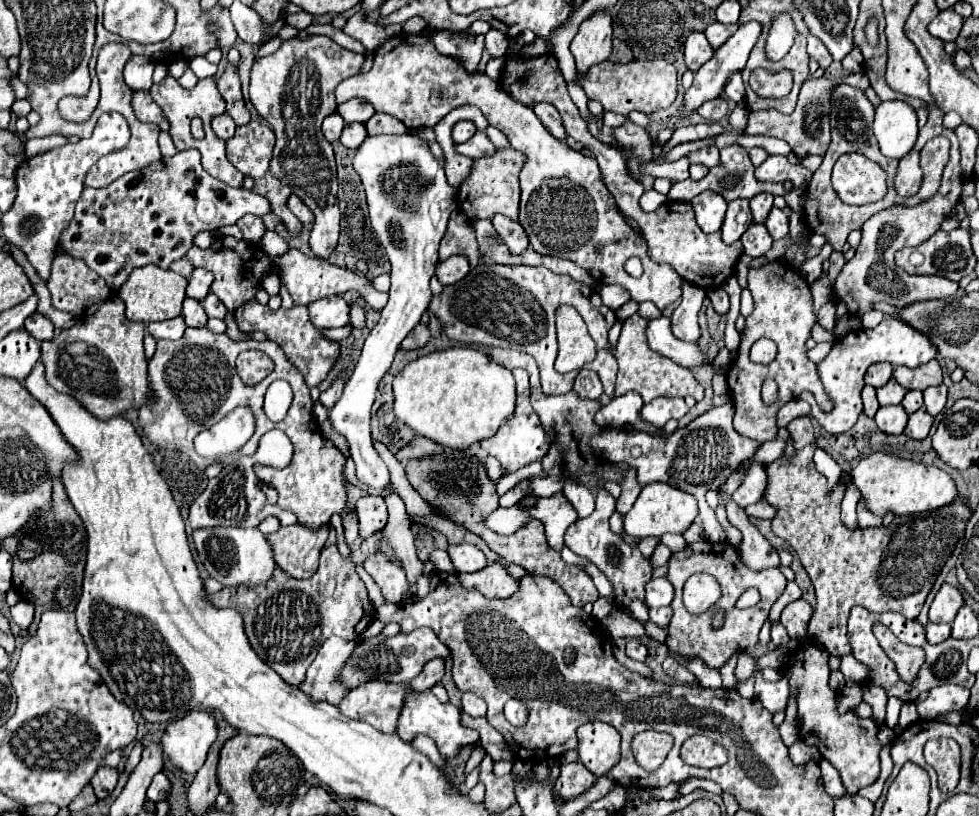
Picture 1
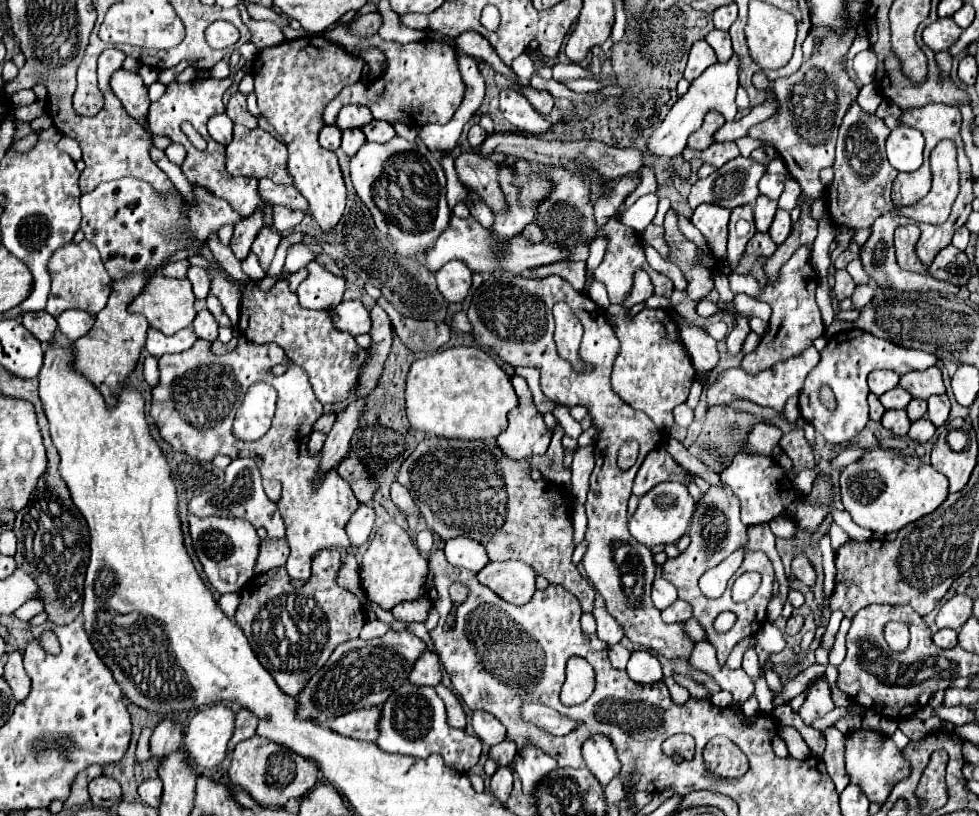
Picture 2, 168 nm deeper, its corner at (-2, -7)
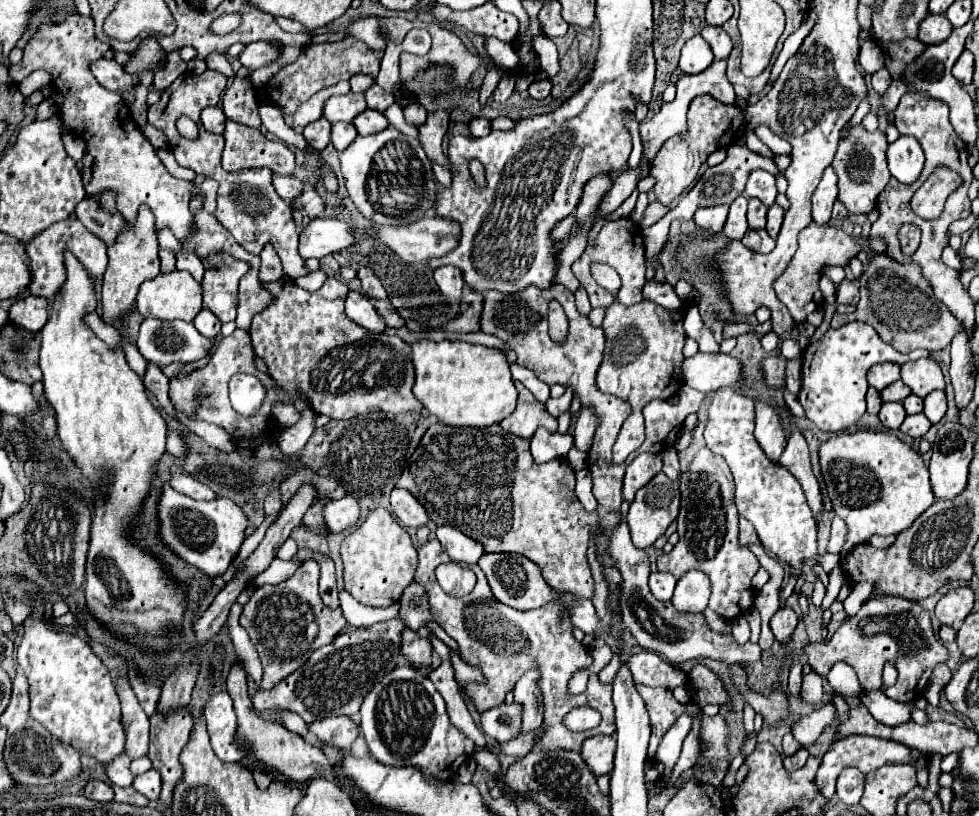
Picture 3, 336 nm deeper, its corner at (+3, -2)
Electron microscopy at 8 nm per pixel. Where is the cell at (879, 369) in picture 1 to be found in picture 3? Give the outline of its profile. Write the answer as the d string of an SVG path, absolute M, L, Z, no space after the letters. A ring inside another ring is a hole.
M878 363L868 371L868 383L878 391L882 391L884 387L888 387L898 379L900 379L900 365L896 363Z

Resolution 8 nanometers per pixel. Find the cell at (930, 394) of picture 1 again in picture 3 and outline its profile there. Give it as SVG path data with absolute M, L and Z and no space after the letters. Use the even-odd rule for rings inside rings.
M932 391L924 397L924 411L932 423L938 423L946 413L946 395L944 391Z

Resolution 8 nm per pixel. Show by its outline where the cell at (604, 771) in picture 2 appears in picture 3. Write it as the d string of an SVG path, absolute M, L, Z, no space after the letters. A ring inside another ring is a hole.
M596 735L596 737L588 737L582 743L580 755L590 767L590 771L596 777L600 777L612 773L614 749L616 749L616 735Z

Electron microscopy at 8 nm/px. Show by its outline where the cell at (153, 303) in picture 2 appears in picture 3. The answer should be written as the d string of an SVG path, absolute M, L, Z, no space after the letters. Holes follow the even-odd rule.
M172 271L166 275L158 275L152 281L144 281L136 295L136 309L142 317L156 317L156 319L182 319L192 321L198 311L202 309L202 291L200 283L192 279L188 271Z

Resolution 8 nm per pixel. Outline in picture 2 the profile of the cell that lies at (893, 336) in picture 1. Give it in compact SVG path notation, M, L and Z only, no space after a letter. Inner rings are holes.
M849 330L841 332L833 338L829 338L827 346L821 350L819 364L809 372L803 392L799 394L799 410L805 422L809 422L827 442L841 444L851 438L855 438L869 421L869 406L867 397L870 393L867 377L869 372L877 368L889 368L895 366L893 372L907 374L911 370L927 370L937 362L937 356L921 350L907 350L901 346L895 346L889 340L881 340L869 332L861 330ZM821 386L829 386L835 396L835 410L831 412L827 406L823 406L819 390Z

